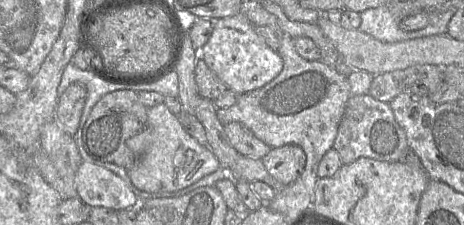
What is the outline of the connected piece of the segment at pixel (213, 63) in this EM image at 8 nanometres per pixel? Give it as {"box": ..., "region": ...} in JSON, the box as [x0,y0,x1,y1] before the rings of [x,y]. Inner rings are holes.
{"box":[199,16,284,95],"region":[[[244,16],[224,17],[213,22],[213,32],[199,52],[207,66],[230,90],[240,95],[259,89],[276,78],[284,62],[278,51],[270,48]]]}

